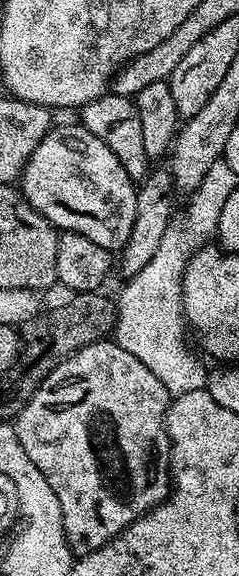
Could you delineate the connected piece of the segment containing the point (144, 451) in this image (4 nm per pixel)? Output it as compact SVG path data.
M103 339L76 351L71 357L65 357L46 376L44 383L32 395L29 403L18 413L16 428L20 444L24 447L24 451L28 451L28 459L32 459L36 467L40 467L40 475L48 479L48 487L52 487L56 499L60 499L62 531L66 536L66 542L70 544L71 553L81 555L96 551L101 545L108 543L115 535L129 527L133 521L140 519L151 509L155 509L159 503L170 496L172 482L168 468L170 441L166 438L166 411L170 407L171 400L171 395L164 387L164 383L160 383L160 379L156 379L156 375L152 375L152 371L148 371L148 367L144 367L144 363L136 359L136 355L124 351L124 347L120 347L113 339Z

